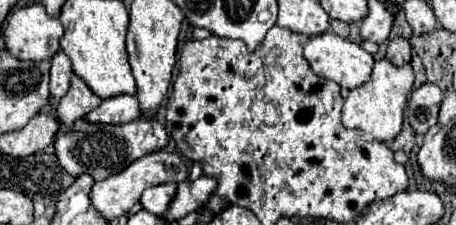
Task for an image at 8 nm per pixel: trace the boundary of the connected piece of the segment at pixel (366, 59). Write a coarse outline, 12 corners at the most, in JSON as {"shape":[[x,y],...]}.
{"shape":[[335,33],[305,43],[313,73],[355,89],[371,79],[373,55]]}

